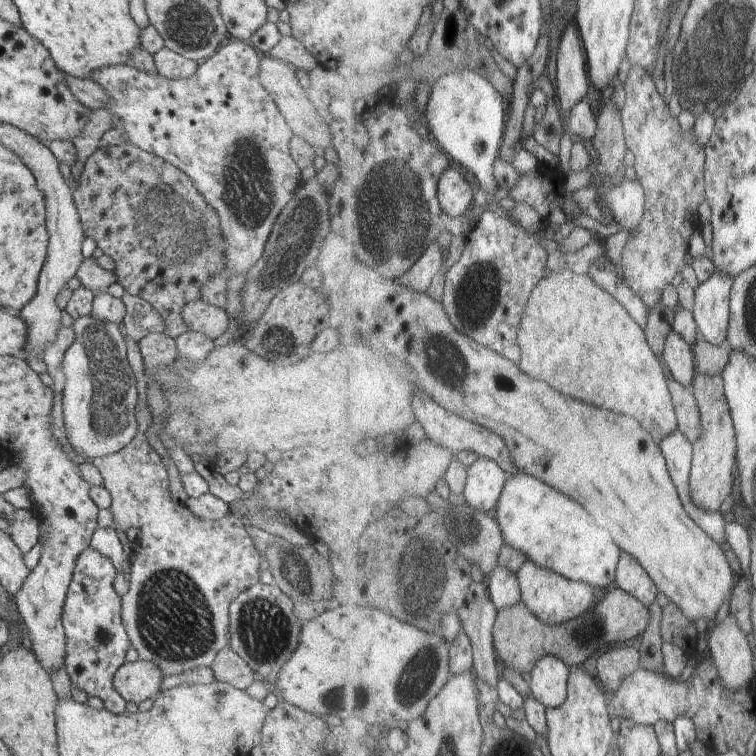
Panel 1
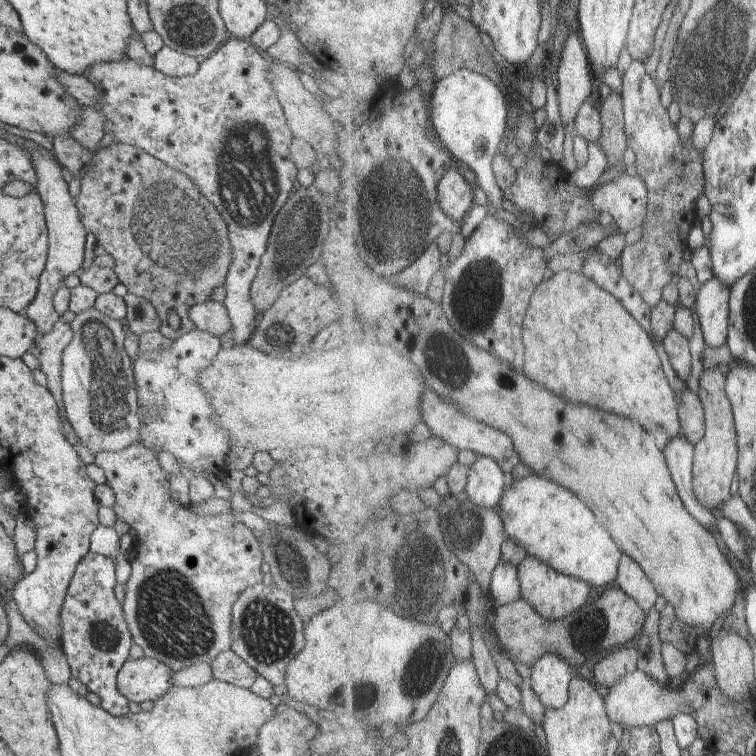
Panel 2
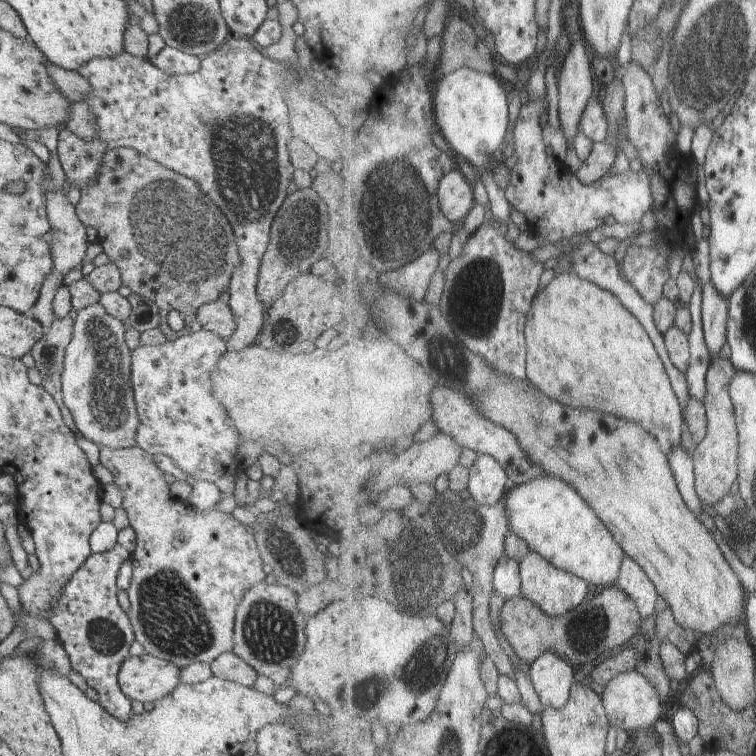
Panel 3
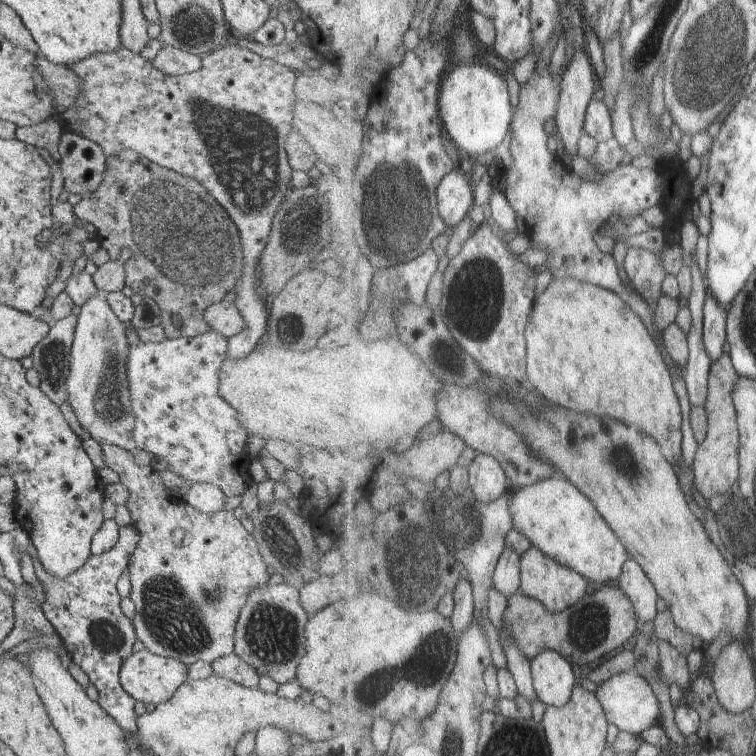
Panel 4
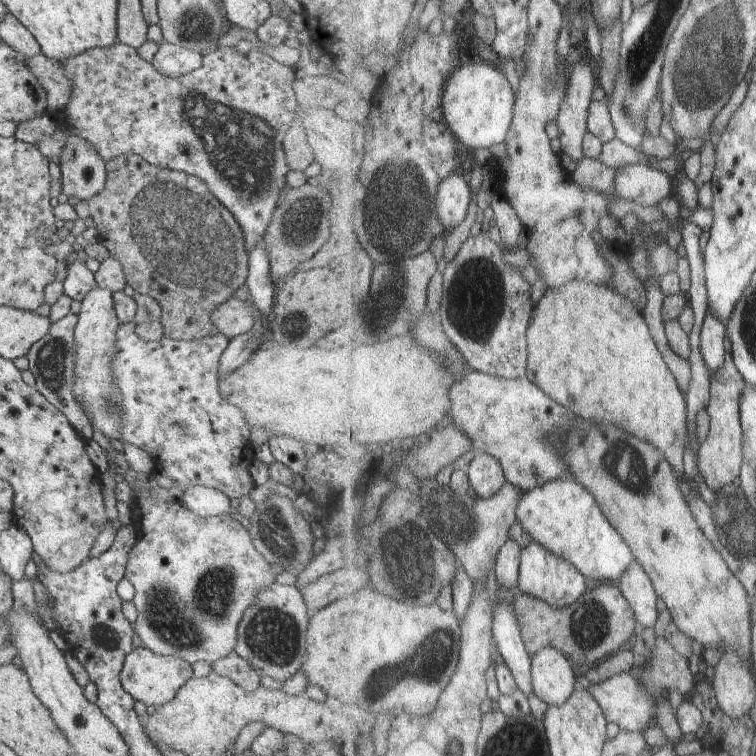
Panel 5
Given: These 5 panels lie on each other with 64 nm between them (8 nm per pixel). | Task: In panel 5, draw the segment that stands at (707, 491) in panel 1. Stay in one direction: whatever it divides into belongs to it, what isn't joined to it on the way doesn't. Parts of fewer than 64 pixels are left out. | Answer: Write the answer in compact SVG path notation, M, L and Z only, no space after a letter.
M732 352L728 354L726 364L715 371L712 379L712 401L708 412L711 416L710 434L698 451L697 472L706 481L706 484L715 492L740 478L744 468L744 429L740 408L741 396L746 392L747 380L737 369Z

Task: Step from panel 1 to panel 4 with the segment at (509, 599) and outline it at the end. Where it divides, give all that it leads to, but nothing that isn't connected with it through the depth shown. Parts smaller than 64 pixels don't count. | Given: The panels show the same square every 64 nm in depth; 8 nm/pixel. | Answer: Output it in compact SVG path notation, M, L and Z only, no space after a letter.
M509 547L501 555L497 572L494 572L494 586L506 598L522 590L522 556Z

